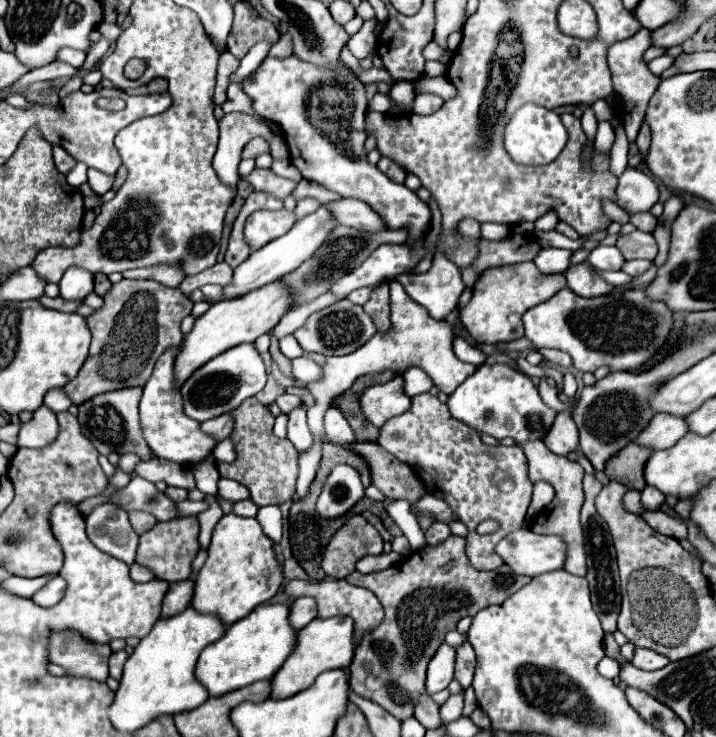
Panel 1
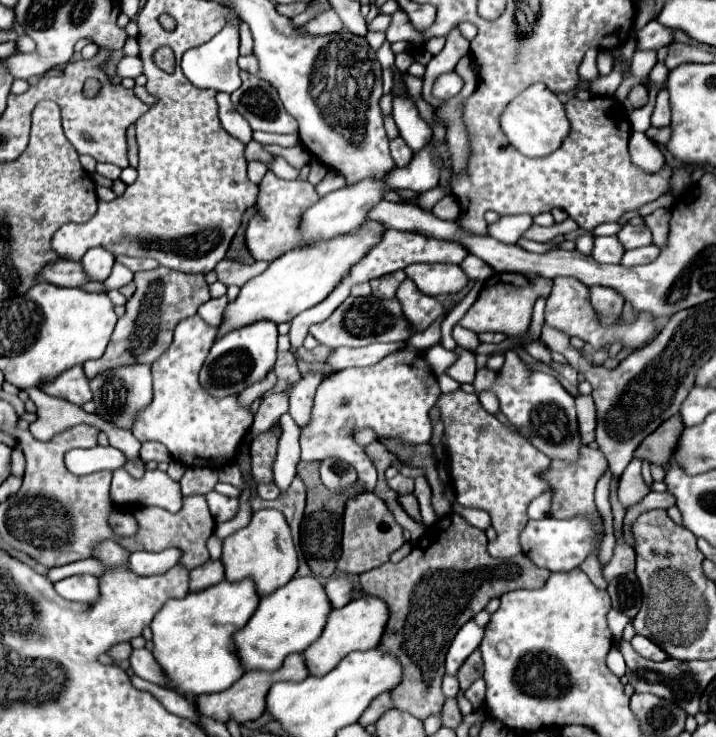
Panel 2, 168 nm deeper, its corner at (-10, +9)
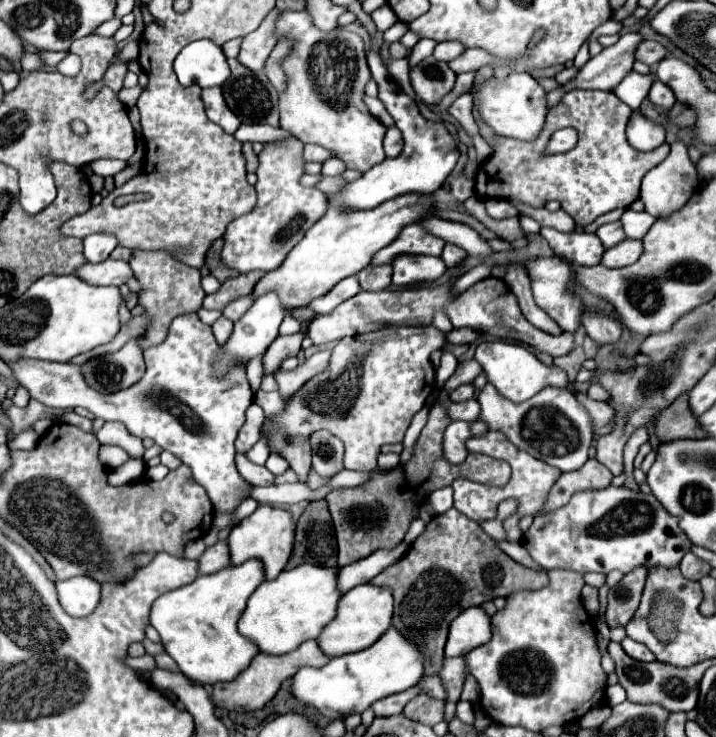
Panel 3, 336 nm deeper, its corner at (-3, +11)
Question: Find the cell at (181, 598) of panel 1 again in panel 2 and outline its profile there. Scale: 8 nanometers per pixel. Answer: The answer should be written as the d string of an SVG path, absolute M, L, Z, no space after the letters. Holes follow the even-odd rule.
M208 559L204 565L192 569L190 573L190 591L200 591L210 585L216 585L224 579L224 565L222 561L212 561Z

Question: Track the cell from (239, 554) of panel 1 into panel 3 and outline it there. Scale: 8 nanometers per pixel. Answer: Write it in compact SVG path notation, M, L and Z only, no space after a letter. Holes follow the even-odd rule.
M259 505L255 513L245 517L231 529L231 535L227 539L231 563L241 565L249 559L259 559L265 567L265 579L273 581L285 569L289 561L291 547L293 547L293 535L295 535L295 525L293 525L291 513L287 513L285 509L273 507L273 505Z

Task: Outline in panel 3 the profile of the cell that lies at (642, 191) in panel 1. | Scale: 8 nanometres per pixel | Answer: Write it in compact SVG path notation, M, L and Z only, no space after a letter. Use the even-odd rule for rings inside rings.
M631 115L627 125L627 141L637 151L653 151L665 141L665 129L645 115Z

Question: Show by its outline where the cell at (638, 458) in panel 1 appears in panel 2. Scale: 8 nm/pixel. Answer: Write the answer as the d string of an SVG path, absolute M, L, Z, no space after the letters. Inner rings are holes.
M676 413L674 417L664 421L652 435L648 435L642 441L642 445L636 449L634 457L664 467L666 463L670 463L682 431L684 431L684 423L682 423L680 415Z

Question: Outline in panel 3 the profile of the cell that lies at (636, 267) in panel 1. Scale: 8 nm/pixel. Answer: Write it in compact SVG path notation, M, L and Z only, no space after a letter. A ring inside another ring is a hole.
M625 239L619 245L611 247L605 251L601 265L605 267L625 267L635 263L643 253L643 243L641 241L633 241L633 239Z

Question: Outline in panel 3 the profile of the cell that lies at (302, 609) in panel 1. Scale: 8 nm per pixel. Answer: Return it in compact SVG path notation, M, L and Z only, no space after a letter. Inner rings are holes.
M399 543L395 549L391 551L377 551L357 563L345 565L343 569L337 571L337 589L341 589L341 593L347 593L349 589L353 589L355 585L361 583L369 583L375 575L379 575L385 567L393 565L395 561L399 561L409 545Z

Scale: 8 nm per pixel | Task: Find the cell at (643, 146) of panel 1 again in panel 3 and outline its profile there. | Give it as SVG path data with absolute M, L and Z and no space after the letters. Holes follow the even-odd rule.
M655 81L649 91L649 101L661 109L671 109L675 103L675 97L667 85L663 85L661 81Z

